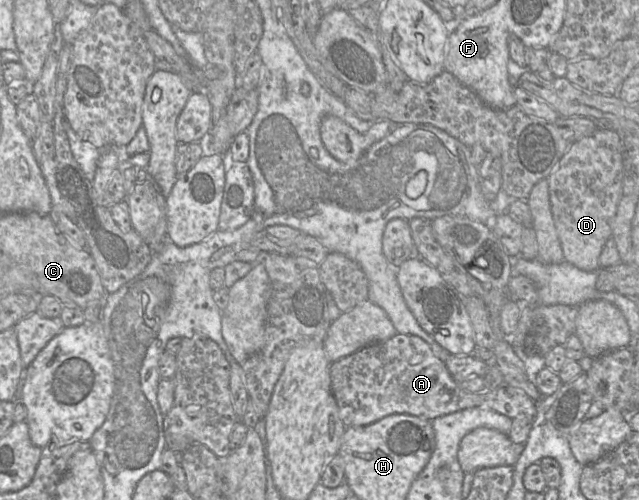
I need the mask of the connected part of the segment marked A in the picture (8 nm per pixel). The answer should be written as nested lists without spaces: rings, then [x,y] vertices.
[[[397,333],[393,337],[367,345],[330,365],[331,388],[346,427],[367,426],[392,414],[409,414],[432,421],[437,417],[472,407],[491,409],[513,419],[518,415],[537,417],[536,402],[522,389],[506,384],[494,390],[470,393],[459,387],[445,362],[434,355],[431,347],[416,335]]]

